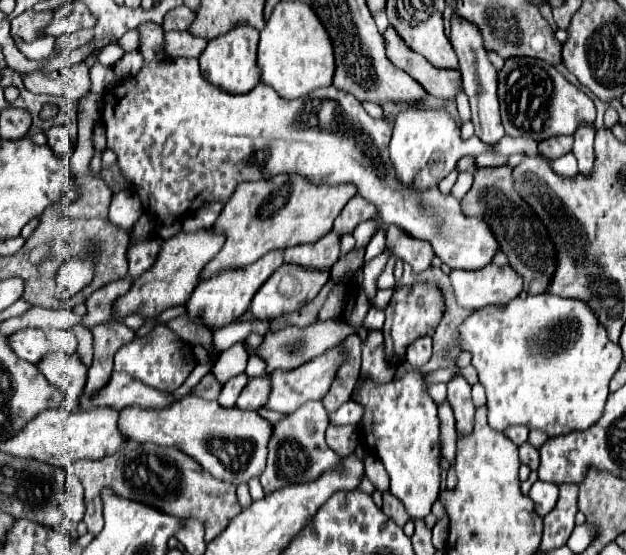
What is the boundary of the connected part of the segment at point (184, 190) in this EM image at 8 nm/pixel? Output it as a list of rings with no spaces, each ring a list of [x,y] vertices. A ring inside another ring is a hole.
[[[146,23],[142,27],[138,27],[140,31],[140,37],[142,37],[142,45],[140,45],[140,53],[144,55],[144,61],[146,65],[142,67],[142,71],[130,79],[130,81],[122,81],[116,89],[112,89],[108,95],[106,95],[106,103],[104,103],[104,127],[106,127],[106,137],[108,137],[108,149],[112,149],[116,155],[118,155],[118,165],[124,173],[124,177],[132,183],[132,187],[136,189],[136,193],[140,195],[146,211],[152,215],[152,217],[168,217],[168,215],[178,215],[182,217],[184,213],[192,213],[212,201],[222,201],[226,203],[230,199],[230,195],[234,193],[236,185],[242,183],[242,181],[258,181],[258,179],[272,179],[280,173],[300,173],[302,177],[306,177],[308,181],[312,183],[330,183],[330,185],[338,185],[338,183],[352,183],[358,187],[358,195],[362,195],[366,201],[374,203],[378,207],[378,213],[380,217],[384,219],[384,223],[392,223],[396,227],[400,227],[406,235],[412,235],[414,239],[424,239],[432,245],[436,257],[442,259],[442,263],[446,263],[450,269],[482,269],[486,265],[492,263],[494,255],[498,253],[500,245],[498,241],[494,239],[494,233],[490,231],[488,223],[482,221],[482,219],[476,219],[476,217],[466,217],[460,209],[460,201],[456,197],[452,197],[452,193],[448,195],[442,195],[438,191],[438,187],[430,187],[430,189],[414,189],[410,185],[404,185],[396,171],[394,171],[394,165],[388,157],[388,143],[392,137],[392,125],[388,123],[386,119],[374,119],[370,117],[358,99],[354,99],[350,93],[344,93],[344,91],[338,91],[336,87],[324,87],[324,89],[318,89],[318,91],[312,91],[308,95],[302,95],[300,99],[282,99],[278,97],[278,93],[270,87],[270,85],[264,85],[264,83],[258,83],[250,93],[246,95],[234,95],[234,93],[226,93],[224,89],[212,85],[210,81],[206,81],[200,73],[200,67],[198,67],[198,59],[184,59],[184,57],[178,57],[178,59],[168,59],[168,57],[162,57],[162,41],[164,41],[164,29],[158,27],[158,25],[152,25],[152,23]],[[326,101],[334,101],[338,105],[338,115],[332,115],[336,117],[336,127],[330,129],[322,119],[322,105]]]

